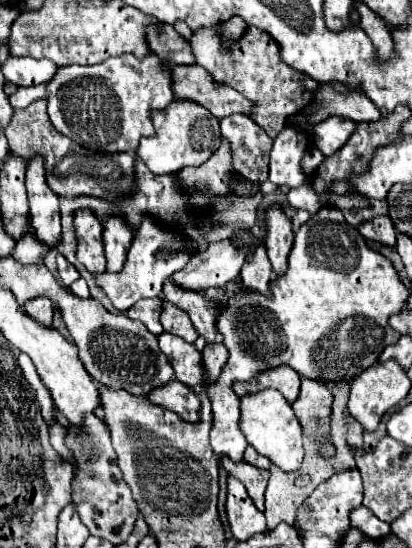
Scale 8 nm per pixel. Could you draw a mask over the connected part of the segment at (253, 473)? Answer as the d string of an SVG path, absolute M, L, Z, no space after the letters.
M227 456L221 458L221 464L223 464L223 468L227 470L229 476L237 478L237 480L247 488L249 498L253 500L253 504L257 506L257 510L263 512L263 494L265 494L269 476L271 476L269 470L255 468L255 466L247 464L245 460L241 460L241 462L233 462L233 460L227 458Z

